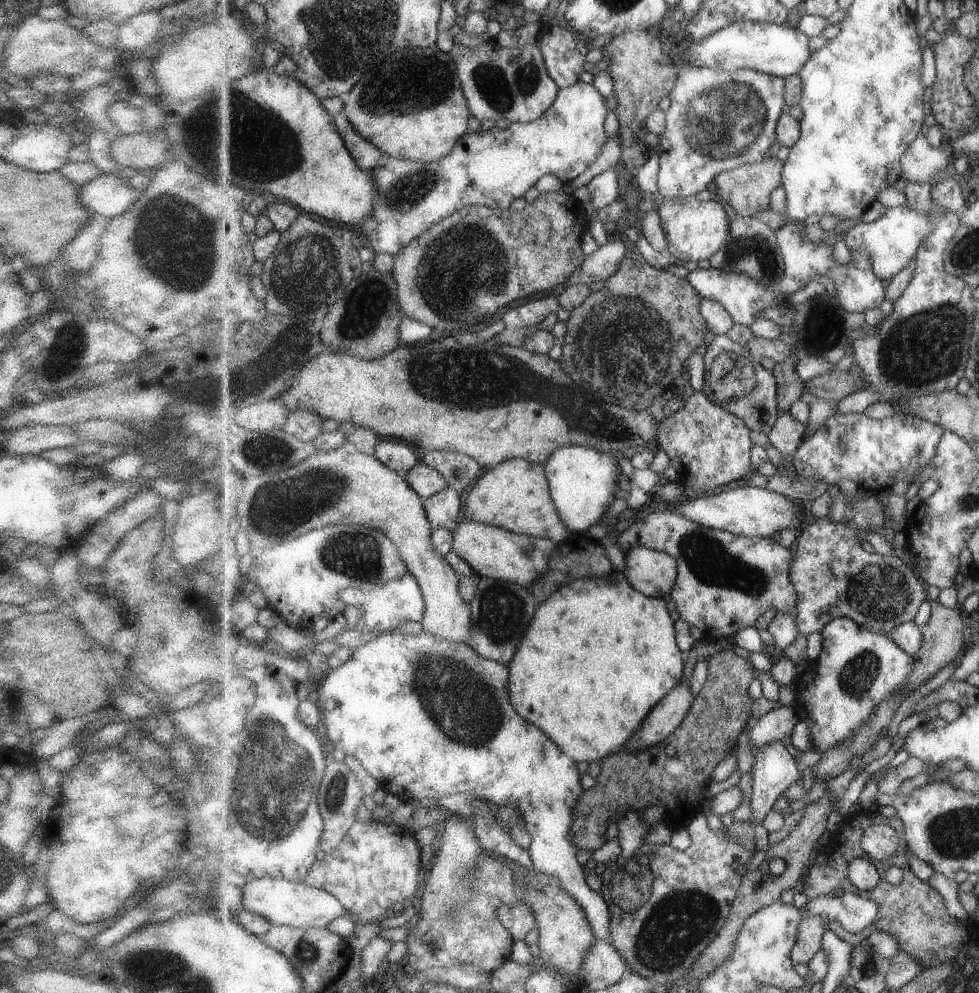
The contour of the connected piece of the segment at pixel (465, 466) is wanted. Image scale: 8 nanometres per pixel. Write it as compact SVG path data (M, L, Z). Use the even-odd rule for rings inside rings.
M425 450L422 462L438 470L447 480L447 488L455 489L459 494L469 492L483 474L483 467L477 460L451 452L451 450Z

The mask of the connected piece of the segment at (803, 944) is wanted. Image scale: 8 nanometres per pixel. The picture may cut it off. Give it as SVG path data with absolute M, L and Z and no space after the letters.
M807 915L800 926L797 942L792 950L792 961L802 971L809 964L810 960L822 949L822 942L825 933L831 923L823 922L819 915Z

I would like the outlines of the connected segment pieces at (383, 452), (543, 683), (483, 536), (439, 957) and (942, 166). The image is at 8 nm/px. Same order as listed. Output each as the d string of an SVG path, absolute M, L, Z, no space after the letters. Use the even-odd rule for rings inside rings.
M381 439L373 452L375 458L378 458L389 468L396 469L402 477L419 462L417 454L415 454L408 443L404 443L404 441L395 442L392 440L389 442L388 439Z
M613 571L611 576L606 577L581 577L573 579L573 584L563 584L559 592L553 592L541 608L537 608L537 616L533 616L533 624L525 630L525 636L521 636L521 644L517 648L517 656L513 658L513 664L509 664L511 680L509 680L509 698L513 700L513 708L525 716L531 724L537 724L547 736L569 758L588 763L618 752L625 748L625 744L633 738L637 729L643 724L648 714L667 696L676 686L681 683L683 678L683 668L685 668L687 653L681 650L676 637L676 621L673 621L667 602L669 597L652 597L639 592L629 581L624 572Z
M464 518L462 522L447 524L451 535L452 551L468 562L475 573L500 581L528 585L548 570L557 542L507 530L492 524Z
M451 815L445 824L434 865L424 886L417 928L406 938L408 955L405 960L411 971L474 964L493 974L508 962L515 941L496 913L501 903L517 896L514 872L505 861L497 860L492 852L482 847L465 819Z
M919 135L917 142L915 142L915 144L911 144L911 146L909 146L909 148L905 151L905 154L901 157L902 178L906 179L906 182L928 182L931 185L936 185L943 180L943 178L937 179L936 176L941 171L948 169L948 166L952 164L955 156L956 154L947 148L945 144L942 144L937 148L933 148L927 144L924 135Z

